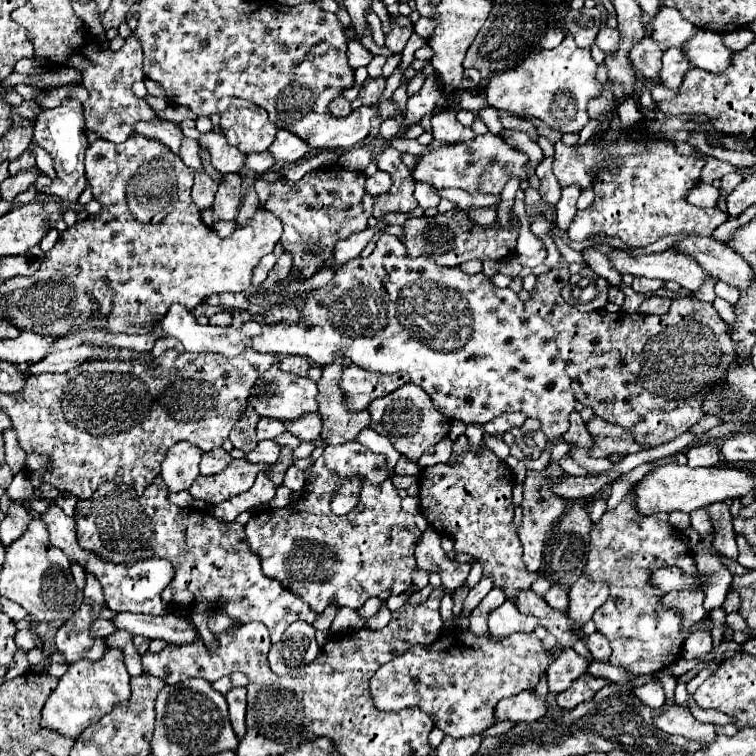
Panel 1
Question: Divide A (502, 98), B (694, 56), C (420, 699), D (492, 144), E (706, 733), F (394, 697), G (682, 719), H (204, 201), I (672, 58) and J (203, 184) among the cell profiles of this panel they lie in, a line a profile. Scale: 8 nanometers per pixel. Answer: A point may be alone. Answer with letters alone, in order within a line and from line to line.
A
B
C F
D
E G
H J
I

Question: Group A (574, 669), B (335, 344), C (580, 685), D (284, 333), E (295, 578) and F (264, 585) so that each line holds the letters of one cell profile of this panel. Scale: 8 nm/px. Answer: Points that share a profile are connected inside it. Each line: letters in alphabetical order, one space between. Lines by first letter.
A
B D
C
E
F

